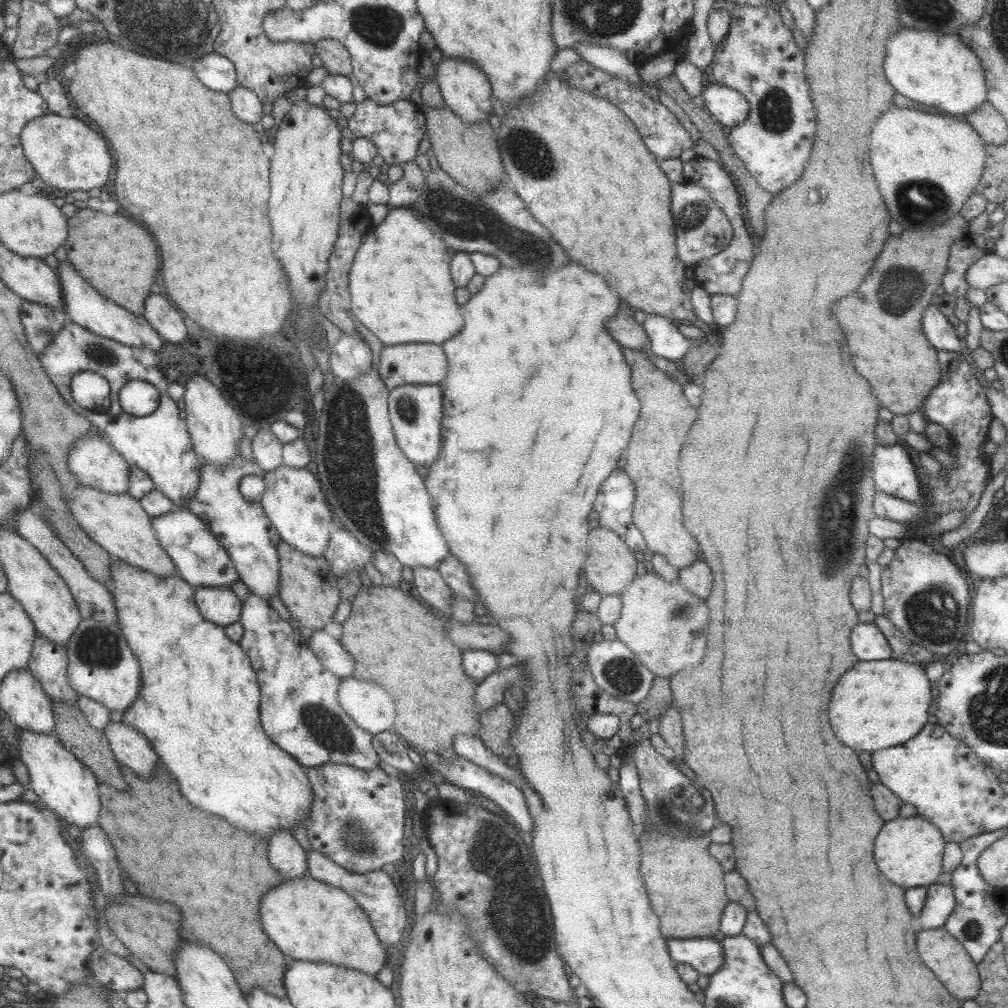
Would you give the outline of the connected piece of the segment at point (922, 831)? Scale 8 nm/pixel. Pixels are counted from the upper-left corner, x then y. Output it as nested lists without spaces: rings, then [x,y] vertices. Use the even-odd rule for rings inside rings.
[[[897,817],[891,822],[885,822],[881,832],[875,838],[875,864],[879,872],[891,880],[897,886],[904,889],[911,887],[926,887],[934,882],[938,874],[941,874],[941,862],[945,841],[939,829],[923,817]]]

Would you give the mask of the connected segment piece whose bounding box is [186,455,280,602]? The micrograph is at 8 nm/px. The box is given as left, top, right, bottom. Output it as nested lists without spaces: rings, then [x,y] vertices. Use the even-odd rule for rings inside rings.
[[[241,455],[232,456],[224,465],[201,463],[199,484],[186,508],[202,520],[232,560],[241,580],[251,593],[269,602],[270,596],[278,594],[279,561],[276,546],[280,541],[278,532],[266,517],[260,501],[247,501],[239,492],[242,476],[262,477],[264,470],[254,461]]]

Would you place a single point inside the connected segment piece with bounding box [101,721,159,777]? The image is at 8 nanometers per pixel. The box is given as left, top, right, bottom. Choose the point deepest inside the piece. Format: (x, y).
(130, 749)

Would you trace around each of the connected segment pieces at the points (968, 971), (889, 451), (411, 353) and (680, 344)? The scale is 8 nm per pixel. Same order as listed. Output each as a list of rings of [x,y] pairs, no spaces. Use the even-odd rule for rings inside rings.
[[[943,927],[921,929],[917,932],[917,954],[955,998],[959,1000],[975,998],[981,983],[977,965],[969,958],[962,945]]]
[[[877,444],[872,454],[871,470],[876,491],[913,504],[927,503],[914,462],[904,444]]]
[[[407,343],[382,345],[378,374],[390,391],[403,384],[438,385],[447,376],[447,361],[441,345],[431,343]]]
[[[647,315],[642,323],[648,338],[649,350],[659,358],[679,362],[682,356],[696,342],[683,337],[677,325],[661,316]]]

